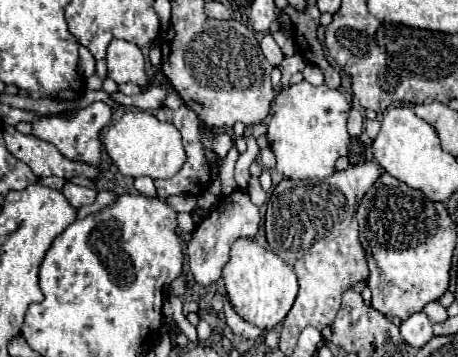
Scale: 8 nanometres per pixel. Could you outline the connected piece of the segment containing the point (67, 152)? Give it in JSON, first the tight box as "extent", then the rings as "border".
{"extent":[32,101,112,167],"border":[[[96,101],[96,103],[80,109],[72,119],[66,119],[64,115],[48,115],[48,117],[42,117],[40,121],[36,121],[32,125],[34,127],[32,133],[38,139],[44,139],[48,143],[54,143],[64,157],[68,157],[72,161],[82,161],[82,163],[88,163],[88,165],[98,167],[98,163],[100,163],[100,131],[110,121],[112,121],[112,109],[106,103]]]}

